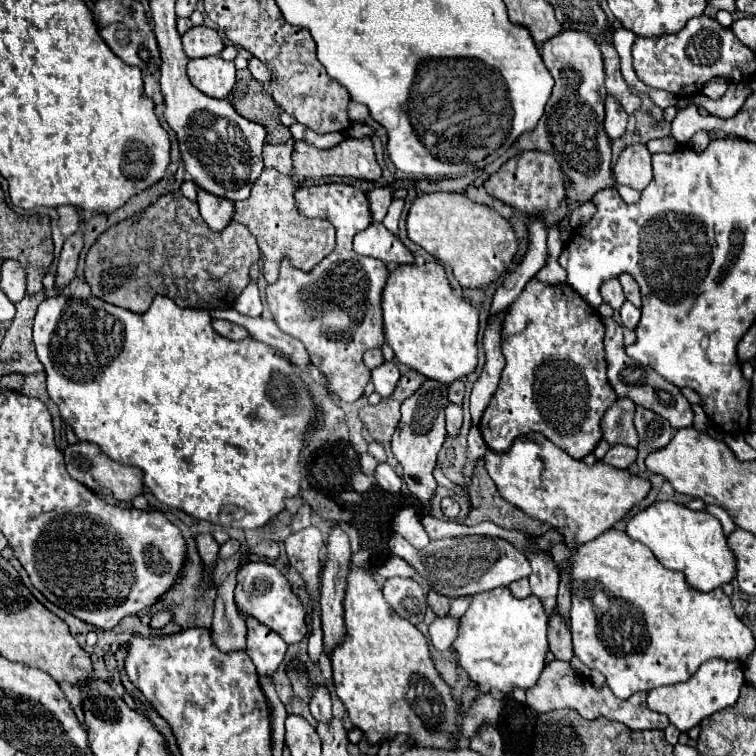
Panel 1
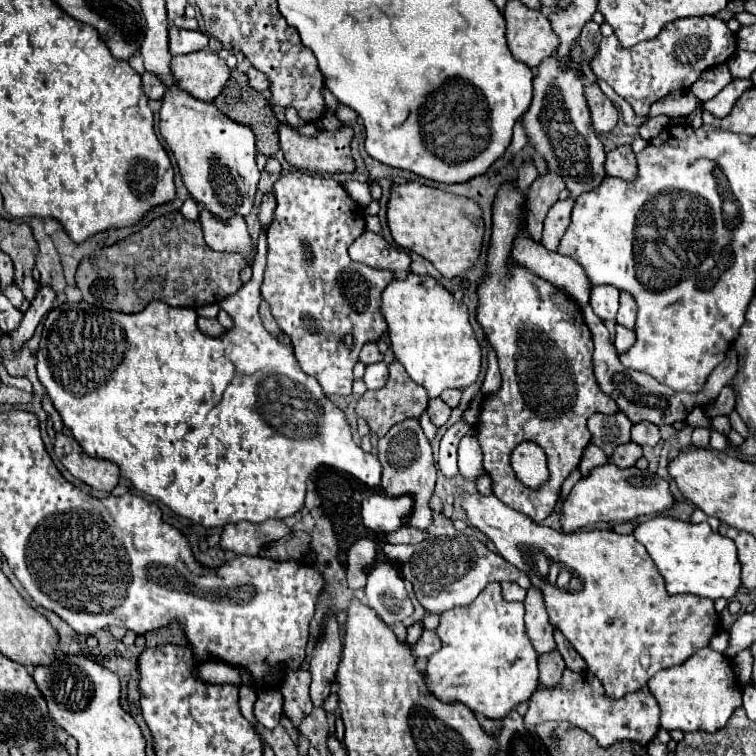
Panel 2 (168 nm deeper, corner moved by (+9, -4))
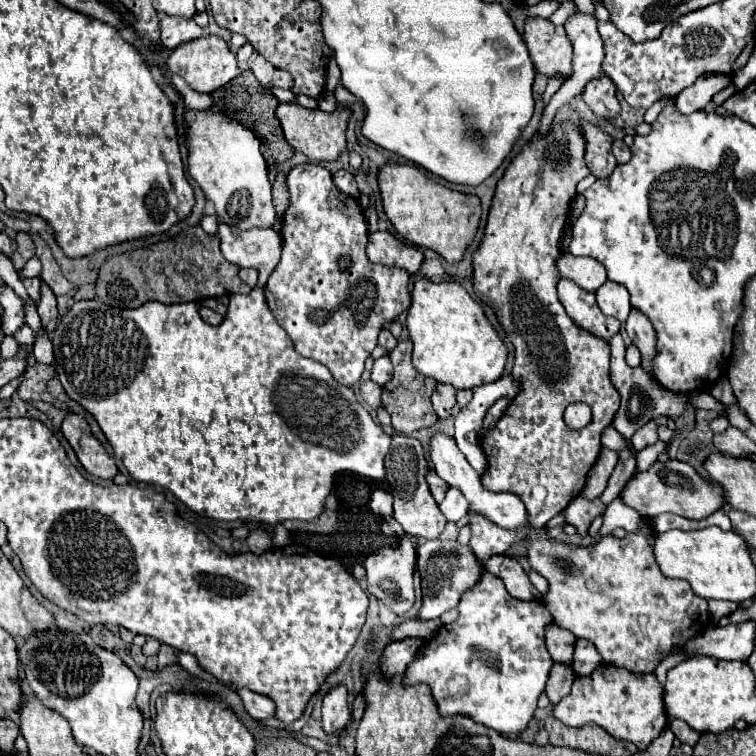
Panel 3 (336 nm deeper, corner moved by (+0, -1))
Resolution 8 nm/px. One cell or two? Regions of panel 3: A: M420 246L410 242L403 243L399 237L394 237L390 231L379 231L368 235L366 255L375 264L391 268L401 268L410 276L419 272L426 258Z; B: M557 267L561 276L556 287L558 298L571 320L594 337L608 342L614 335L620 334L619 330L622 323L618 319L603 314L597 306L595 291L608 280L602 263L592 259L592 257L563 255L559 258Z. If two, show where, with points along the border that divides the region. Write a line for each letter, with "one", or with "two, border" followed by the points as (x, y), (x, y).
A: one
B: two, border (561, 278), (564, 277), (572, 280), (579, 287), (594, 292)

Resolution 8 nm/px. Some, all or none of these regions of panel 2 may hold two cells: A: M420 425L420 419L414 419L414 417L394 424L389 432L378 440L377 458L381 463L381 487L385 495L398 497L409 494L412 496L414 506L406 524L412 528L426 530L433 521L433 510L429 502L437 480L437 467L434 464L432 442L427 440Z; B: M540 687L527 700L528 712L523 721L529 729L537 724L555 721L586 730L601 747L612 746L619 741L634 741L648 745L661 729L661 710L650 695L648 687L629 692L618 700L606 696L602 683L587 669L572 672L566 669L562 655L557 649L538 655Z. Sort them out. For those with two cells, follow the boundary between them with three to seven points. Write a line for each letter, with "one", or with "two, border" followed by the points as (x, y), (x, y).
A: one
B: two, border (565, 668), (560, 679), (555, 684), (552, 686), (541, 685)

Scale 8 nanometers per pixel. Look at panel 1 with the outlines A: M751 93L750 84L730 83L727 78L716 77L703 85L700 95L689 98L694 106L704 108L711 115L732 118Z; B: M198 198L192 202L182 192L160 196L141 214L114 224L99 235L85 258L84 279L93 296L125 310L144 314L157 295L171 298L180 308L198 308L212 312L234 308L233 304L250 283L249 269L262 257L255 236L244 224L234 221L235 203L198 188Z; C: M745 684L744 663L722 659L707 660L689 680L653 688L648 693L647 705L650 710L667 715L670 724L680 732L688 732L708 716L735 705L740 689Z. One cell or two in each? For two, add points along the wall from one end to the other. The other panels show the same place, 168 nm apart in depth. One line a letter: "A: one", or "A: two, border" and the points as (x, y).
A: two, border (730, 83), (722, 96), (716, 99), (701, 94)
B: two, border (196, 202), (202, 220), (213, 231), (220, 231), (233, 221)
C: one

